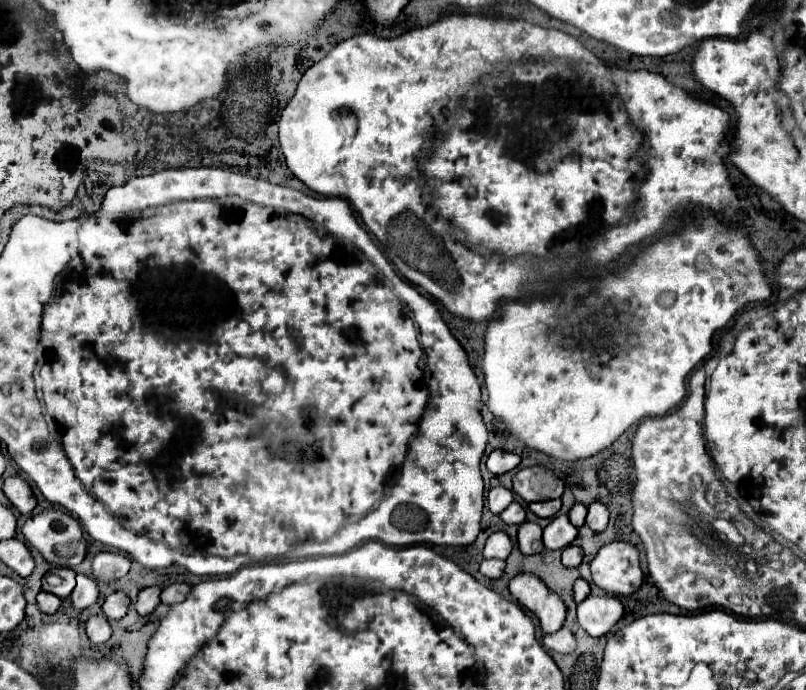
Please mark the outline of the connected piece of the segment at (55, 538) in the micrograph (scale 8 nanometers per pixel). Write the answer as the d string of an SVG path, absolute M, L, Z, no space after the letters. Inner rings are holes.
M45 510L37 516L29 516L29 520L23 524L23 536L49 564L57 568L73 568L85 558L87 542L83 538L83 530L75 518L61 510Z

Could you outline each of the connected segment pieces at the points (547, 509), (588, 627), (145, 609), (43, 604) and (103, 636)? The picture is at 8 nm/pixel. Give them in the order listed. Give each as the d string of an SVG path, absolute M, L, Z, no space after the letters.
M559 498L557 500L545 500L545 502L531 502L529 504L529 510L533 514L537 514L539 518L551 518L551 516L555 516L559 512L559 508L561 508L561 500Z
M589 596L577 604L577 620L589 636L605 636L623 616L623 604L615 596Z
M157 586L143 588L143 590L139 592L139 596L137 596L135 610L137 610L141 616L151 614L151 610L153 610L153 608L157 608L157 604L161 602L161 600L159 600L159 596L161 596L161 588L157 588Z
M39 592L37 594L37 606L45 614L55 614L57 608L61 606L61 598L55 598L55 594L49 594L49 592Z
M93 616L87 622L87 636L93 644L105 644L111 636L111 626L105 616Z

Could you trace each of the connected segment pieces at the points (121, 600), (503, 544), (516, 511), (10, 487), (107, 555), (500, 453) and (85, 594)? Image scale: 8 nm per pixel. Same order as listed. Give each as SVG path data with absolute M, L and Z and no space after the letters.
M113 592L103 602L103 612L109 620L121 620L127 614L127 608L129 608L129 598L125 592Z
M493 532L493 534L487 538L483 556L485 556L485 558L505 560L509 554L511 554L511 540L509 540L507 532Z
M513 502L513 504L509 504L509 506L503 510L501 520L503 520L505 524L523 524L523 522L525 522L525 510L521 508L519 502Z
M19 476L7 478L5 486L3 486L5 496L9 498L9 502L21 512L21 514L31 514L31 510L35 508L35 496L29 488L29 484L25 480L21 480Z
M99 552L93 558L93 578L101 582L113 582L125 576L131 568L131 562L125 554L117 552Z
M493 450L487 458L487 468L493 472L493 474L505 474L505 472L511 472L519 466L521 462L521 456L513 454L513 452L505 452L505 450Z
M79 574L77 576L77 586L73 588L71 592L71 602L73 602L73 608L77 610L85 610L89 608L91 604L95 604L99 598L99 590L97 590L97 582L89 576L83 576Z

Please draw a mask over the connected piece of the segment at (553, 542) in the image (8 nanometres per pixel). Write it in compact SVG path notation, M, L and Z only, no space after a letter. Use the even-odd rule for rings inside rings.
M557 516L549 526L543 530L543 544L547 550L567 548L577 536L577 528L567 520L567 516Z

